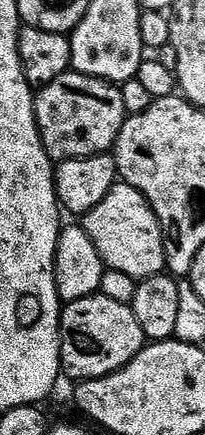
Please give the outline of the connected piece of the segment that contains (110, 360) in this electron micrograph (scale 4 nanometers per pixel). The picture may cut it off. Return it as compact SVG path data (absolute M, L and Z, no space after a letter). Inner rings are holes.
M101 292L65 303L62 312L62 368L74 380L103 378L124 368L148 339L130 304L118 303Z

